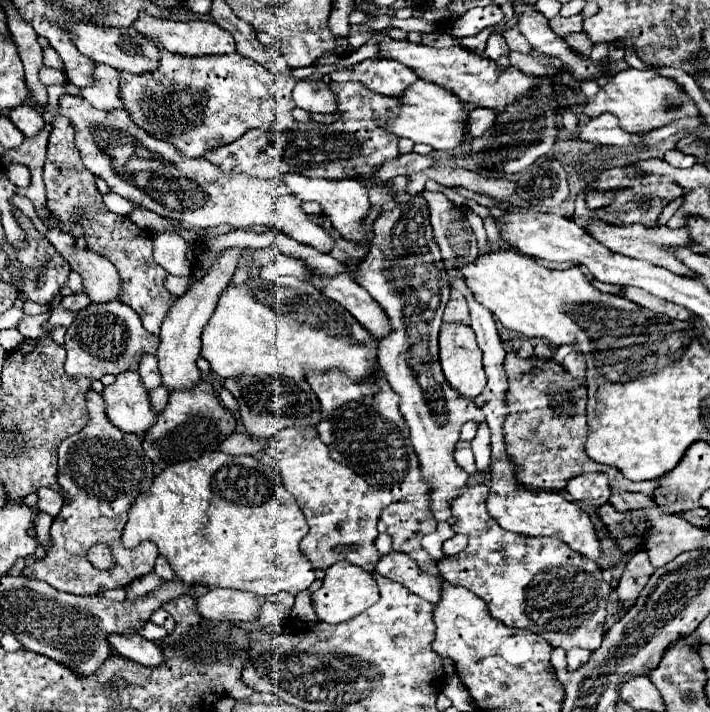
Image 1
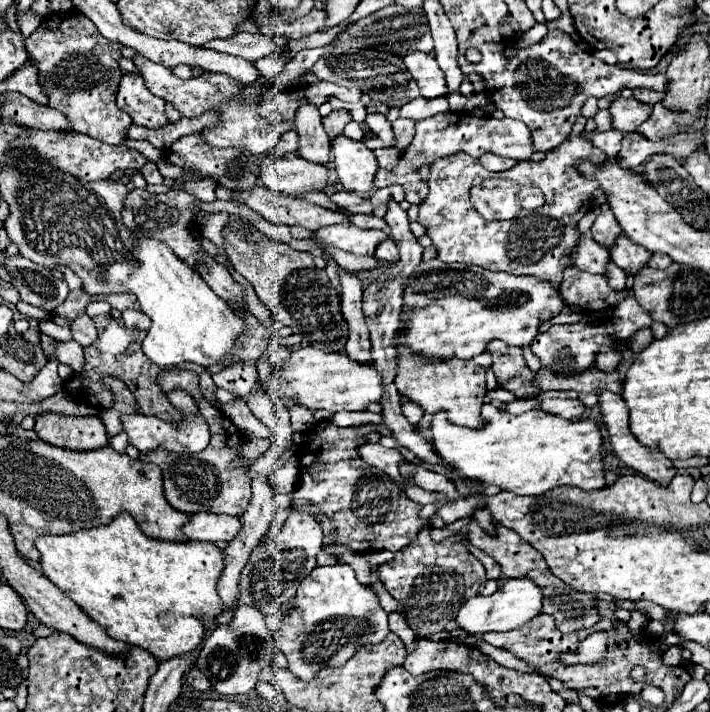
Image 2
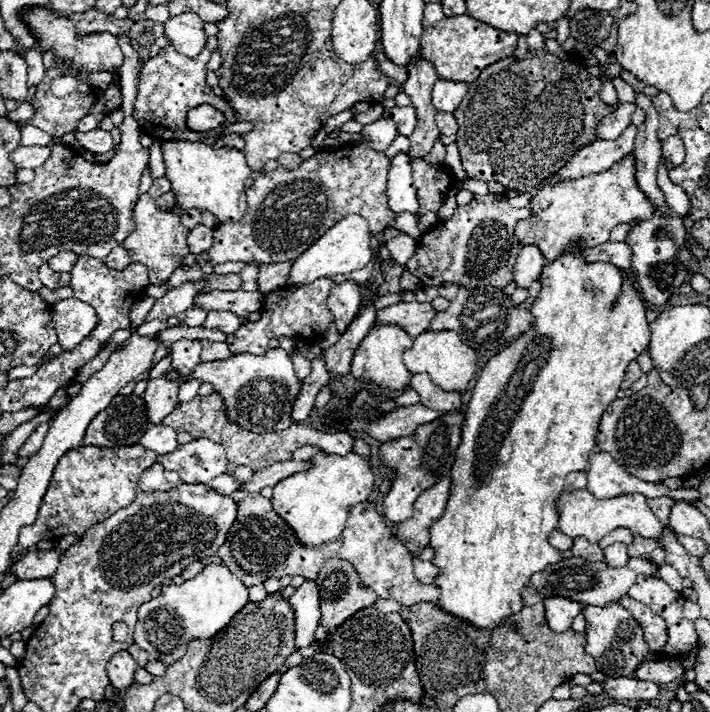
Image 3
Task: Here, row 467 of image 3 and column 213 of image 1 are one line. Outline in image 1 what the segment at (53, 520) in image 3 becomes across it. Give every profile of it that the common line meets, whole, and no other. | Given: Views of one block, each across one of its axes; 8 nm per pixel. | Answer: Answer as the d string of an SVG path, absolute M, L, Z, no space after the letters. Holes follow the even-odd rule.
M160 44L156 46L160 50L160 68L144 76L132 76L122 72L120 96L132 120L140 128L144 128L148 134L160 140L174 144L182 154L190 158L200 158L204 156L204 152L216 150L224 144L238 140L250 128L260 128L268 132L286 132L294 126L292 88L296 84L296 78L292 74L275 76L266 66L240 56L238 52L224 56L192 58L192 56L174 56L172 52L166 52Z

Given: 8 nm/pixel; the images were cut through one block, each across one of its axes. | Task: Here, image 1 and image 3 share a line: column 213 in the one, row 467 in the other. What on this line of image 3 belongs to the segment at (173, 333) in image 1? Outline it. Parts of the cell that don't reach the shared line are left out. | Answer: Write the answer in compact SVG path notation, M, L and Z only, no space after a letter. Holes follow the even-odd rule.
M296 460L276 462L264 470L256 470L254 478L250 482L244 482L242 488L250 490L250 492L260 492L264 486L276 486L276 482L280 482L300 470L310 470L310 468L312 468L310 462L296 462Z

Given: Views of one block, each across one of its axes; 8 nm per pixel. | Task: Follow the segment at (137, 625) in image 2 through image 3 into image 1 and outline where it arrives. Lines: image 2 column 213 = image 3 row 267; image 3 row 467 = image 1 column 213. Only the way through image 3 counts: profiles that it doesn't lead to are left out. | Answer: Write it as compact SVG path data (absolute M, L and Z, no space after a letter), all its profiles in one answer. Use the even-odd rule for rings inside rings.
M218 450L218 452L210 452L208 456L200 456L198 460L178 462L178 464L172 464L166 470L162 470L162 474L158 474L154 478L152 488L136 498L136 504L130 510L130 520L128 520L128 524L124 528L124 534L122 534L122 546L124 548L136 548L142 540L152 540L158 546L160 556L164 556L168 560L168 564L172 566L176 578L186 580L186 584L204 584L204 586L218 586L218 588L220 586L222 588L236 588L236 590L254 592L258 596L272 596L272 594L284 590L284 592L290 592L290 594L296 596L298 592L310 588L310 584L316 578L312 564L300 554L300 548L298 548L300 540L306 534L308 534L306 518L304 518L302 510L298 508L296 498L286 492L286 488L282 484L282 478L280 478L280 474L274 468L268 468L268 466L260 464L254 456L230 456L230 454L224 454L224 452Z

